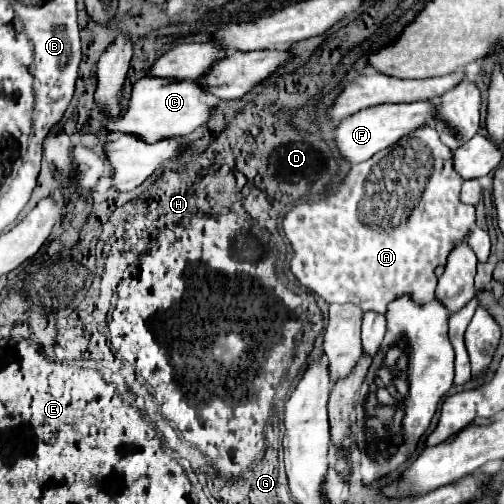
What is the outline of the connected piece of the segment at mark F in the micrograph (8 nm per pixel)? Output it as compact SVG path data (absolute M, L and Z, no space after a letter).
M420 101L420 103L404 103L404 105L378 105L362 109L350 117L346 117L334 131L336 147L350 163L362 163L370 159L374 153L394 145L398 139L410 135L412 131L426 127L430 119L436 115L436 103Z

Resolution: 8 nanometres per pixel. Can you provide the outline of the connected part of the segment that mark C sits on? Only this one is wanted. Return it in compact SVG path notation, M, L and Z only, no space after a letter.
M144 77L134 83L130 107L120 115L116 121L108 121L108 131L122 131L122 133L134 133L140 139L146 139L150 143L166 137L186 137L198 127L206 125L210 121L210 115L214 111L212 101L221 101L202 89L198 81L174 81L164 77Z

